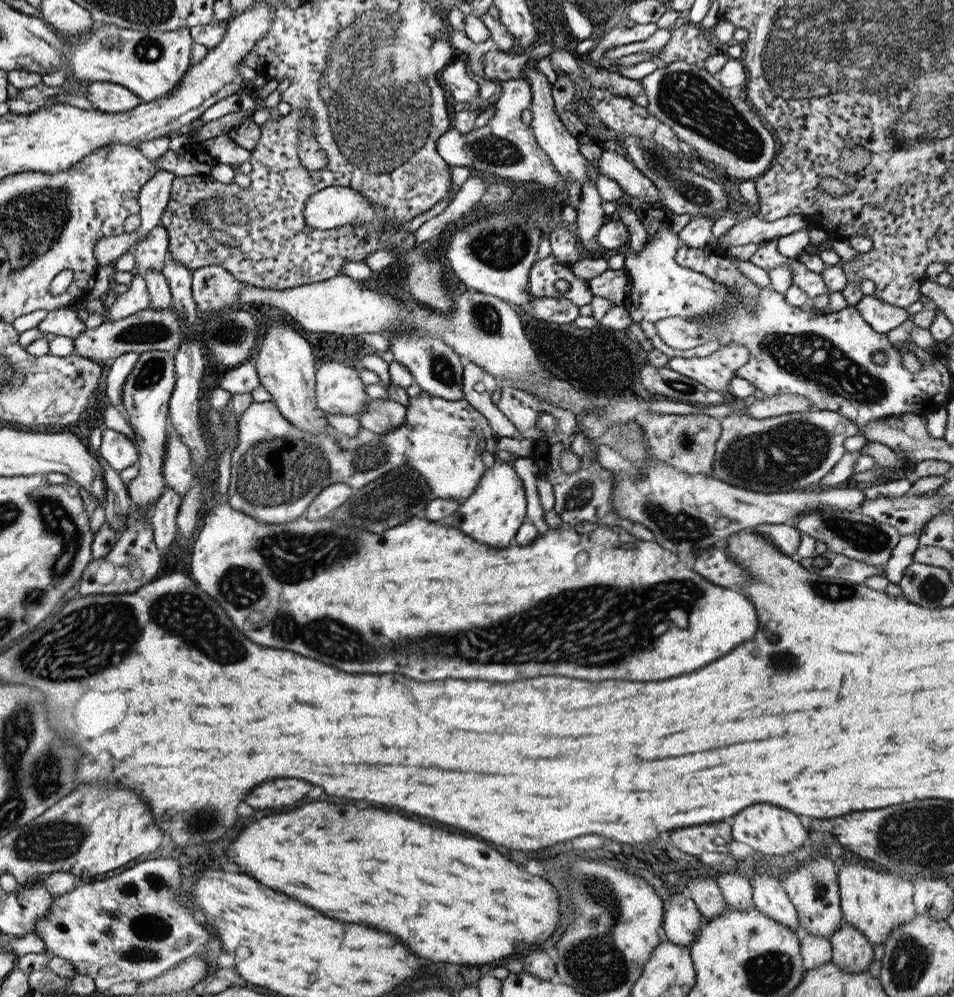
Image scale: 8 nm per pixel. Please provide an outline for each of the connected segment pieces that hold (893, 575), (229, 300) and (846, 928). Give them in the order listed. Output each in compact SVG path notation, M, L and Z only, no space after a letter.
M919 532L901 535L890 553L890 558L883 566L888 584L898 584L907 566L913 562L913 554L918 547Z
M203 266L191 271L191 296L199 315L230 310L244 286L222 266Z
M841 922L828 938L831 945L830 960L850 973L867 971L873 959L872 944L854 926Z

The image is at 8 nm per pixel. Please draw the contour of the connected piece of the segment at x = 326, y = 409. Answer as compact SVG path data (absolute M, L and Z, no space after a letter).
M325 362L314 372L315 379L315 402L323 413L353 415L355 417L364 411L364 404L369 399L365 393L363 381L359 378L358 372L352 366L345 366L339 362Z

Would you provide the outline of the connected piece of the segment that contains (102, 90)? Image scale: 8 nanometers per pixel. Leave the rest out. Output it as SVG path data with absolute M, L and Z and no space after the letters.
M109 82L88 83L87 101L98 112L121 114L141 104L135 94L123 86Z

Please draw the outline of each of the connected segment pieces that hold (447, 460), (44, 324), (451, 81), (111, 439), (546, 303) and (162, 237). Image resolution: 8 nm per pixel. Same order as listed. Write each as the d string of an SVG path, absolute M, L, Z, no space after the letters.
M425 391L409 397L404 421L396 429L380 436L361 426L352 437L333 429L321 434L303 432L283 418L273 400L252 402L238 416L236 423L237 444L229 458L231 474L226 491L227 501L232 509L268 525L291 522L302 516L313 498L330 484L343 483L358 489L404 464L419 472L436 498L459 501L474 492L481 475L497 461L496 444L499 438L493 436L487 420L478 410L464 398L448 401Z
M64 307L48 311L36 328L46 337L61 335L74 339L84 329L84 324L73 308Z
M454 57L441 72L440 80L443 86L449 90L451 98L455 101L457 109L473 109L473 100L478 96L479 87L465 71L466 59Z
M103 428L100 433L100 445L97 454L113 469L119 472L135 466L138 454L134 442L125 434Z
M533 297L524 308L535 320L555 324L573 322L578 316L578 306L563 297Z
M159 224L133 246L134 267L131 273L143 277L148 270L160 271L164 265L164 258L168 254L167 245L167 231Z

